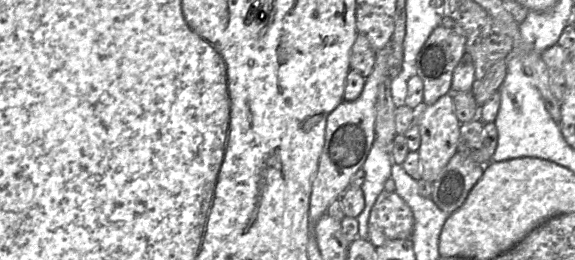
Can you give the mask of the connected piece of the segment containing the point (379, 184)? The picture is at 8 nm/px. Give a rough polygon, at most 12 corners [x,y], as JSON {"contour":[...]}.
{"contour":[[375,138],[362,166],[365,207],[357,217],[359,238],[369,240],[368,221],[391,177],[390,151]]}

